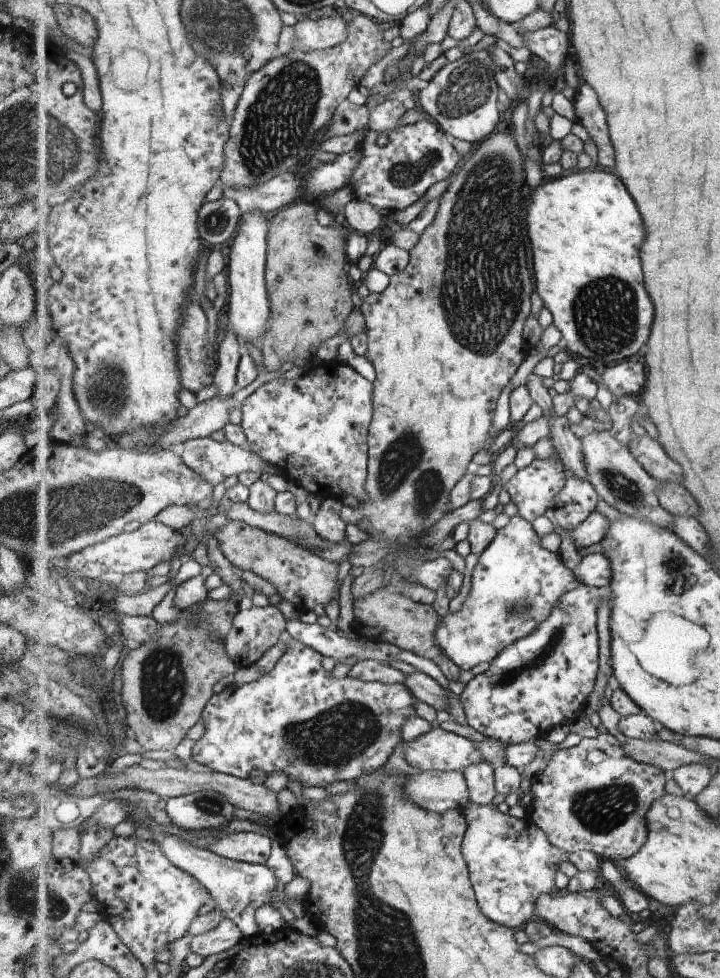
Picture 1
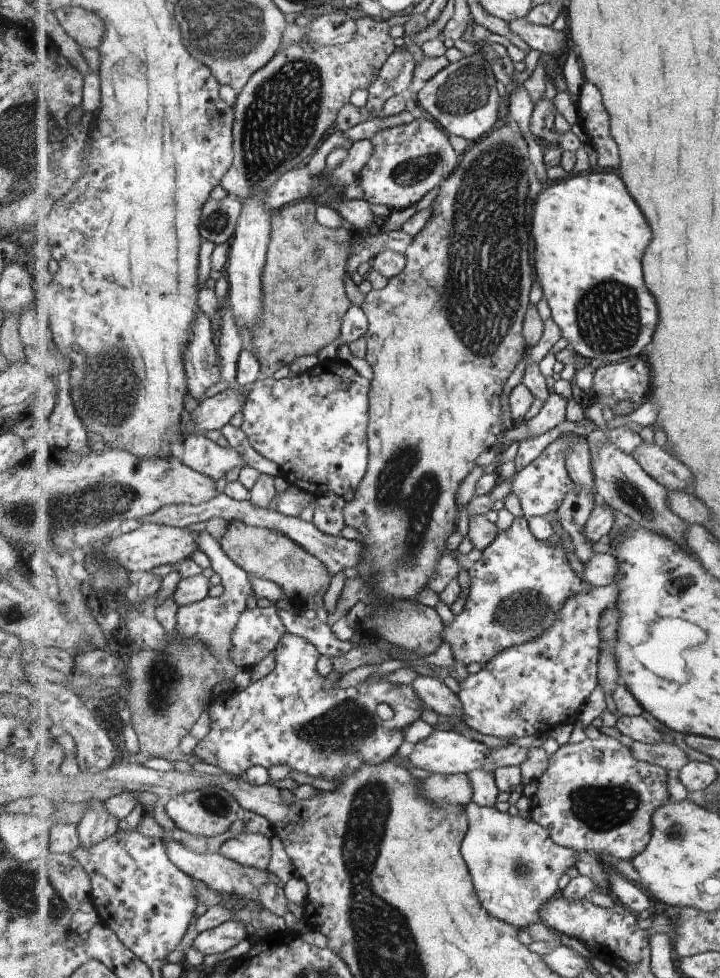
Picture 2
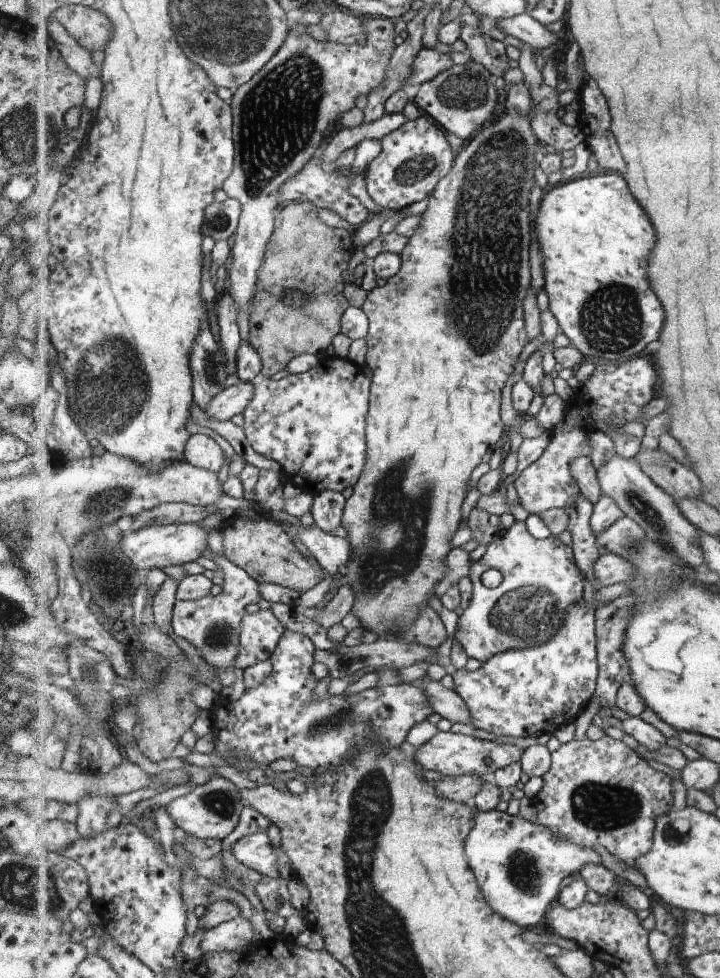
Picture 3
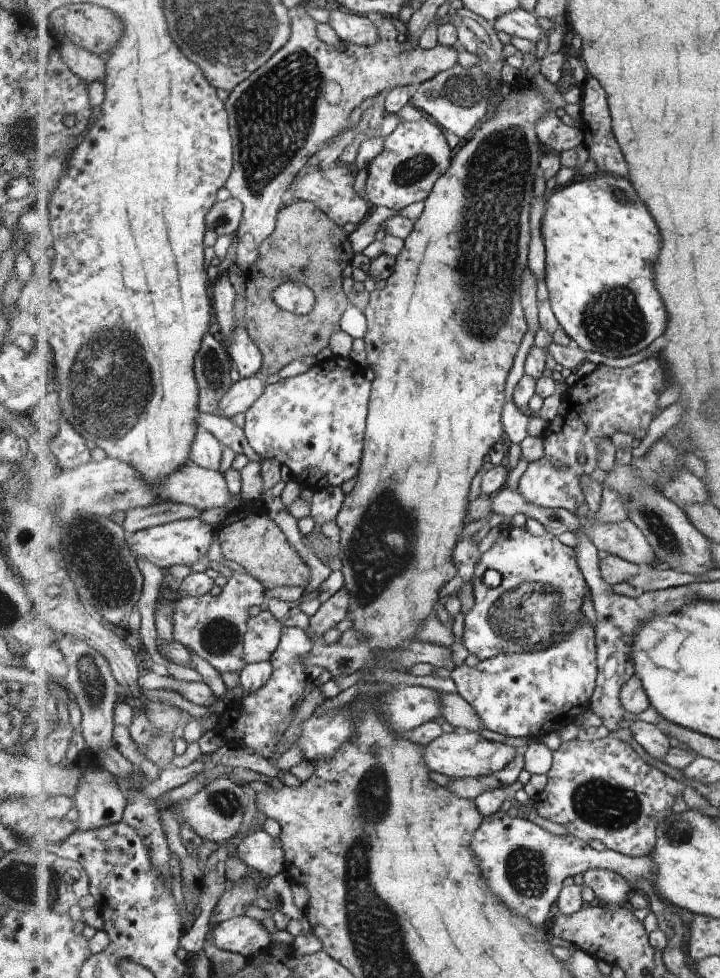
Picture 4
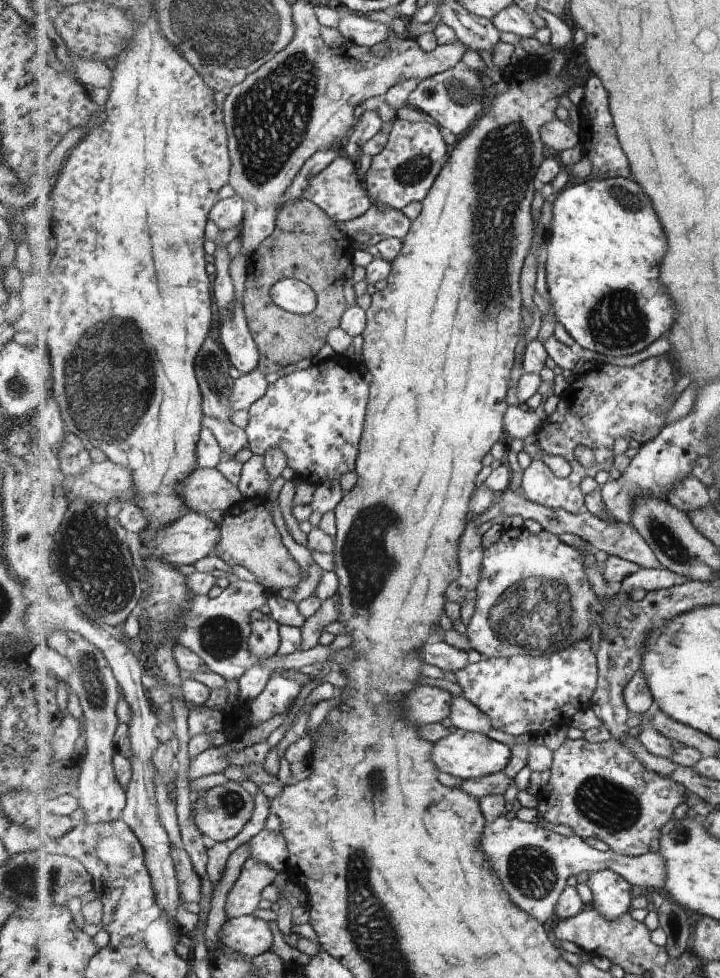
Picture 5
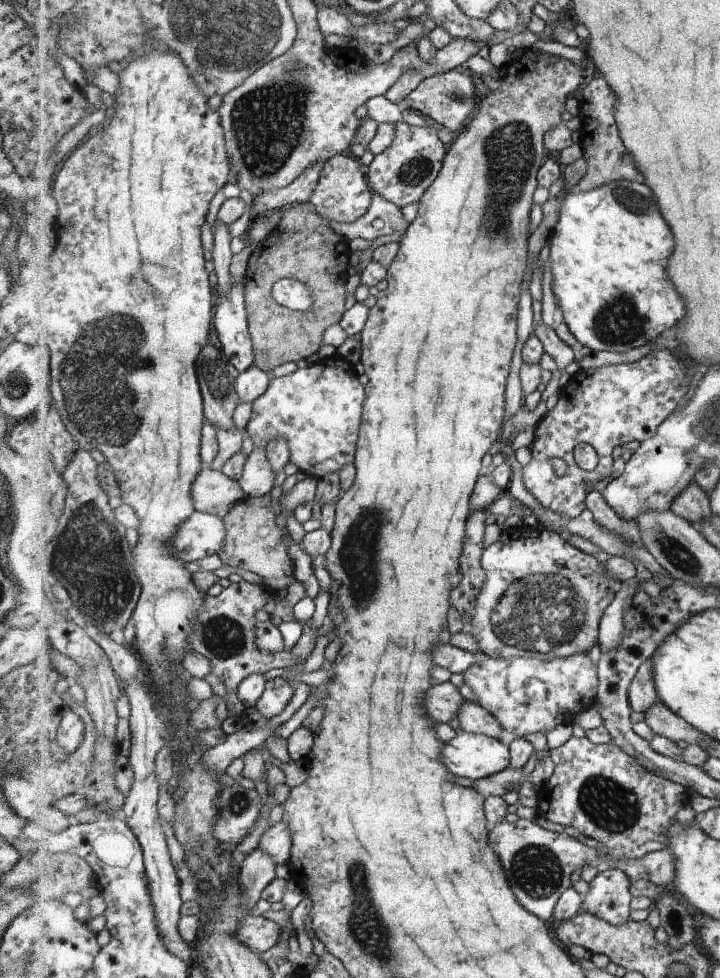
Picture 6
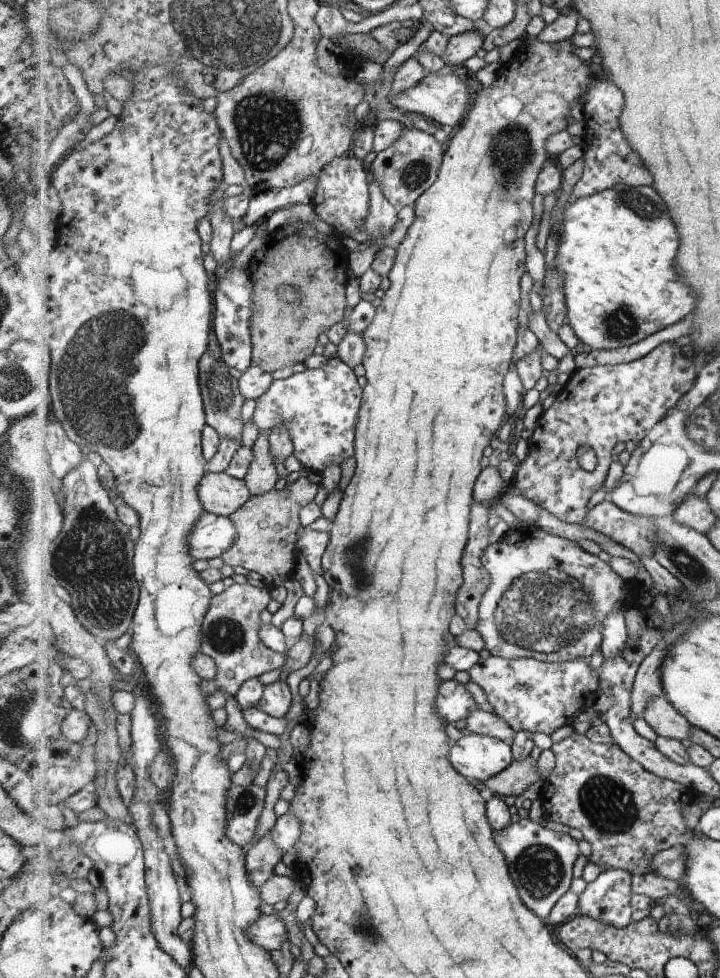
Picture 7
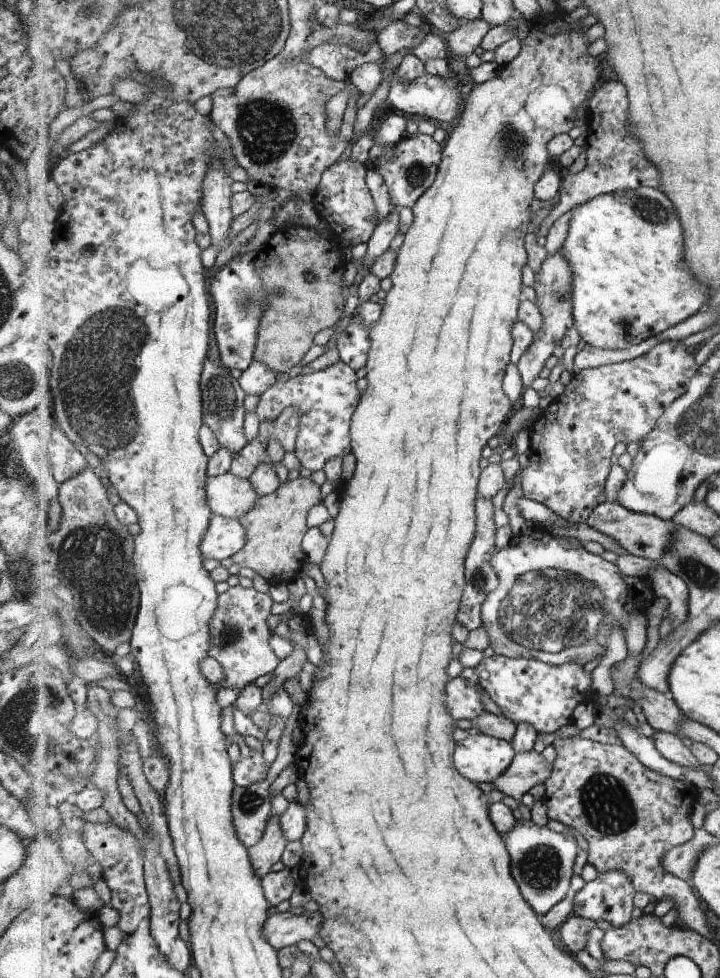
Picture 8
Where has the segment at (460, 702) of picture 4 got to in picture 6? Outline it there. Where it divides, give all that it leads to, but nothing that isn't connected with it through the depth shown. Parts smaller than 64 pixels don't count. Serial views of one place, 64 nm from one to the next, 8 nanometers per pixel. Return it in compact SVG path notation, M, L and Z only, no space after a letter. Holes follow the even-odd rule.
M470 701L465 702L465 708L461 708L458 721L462 730L468 733L483 733L498 738L505 731L501 722L489 710L485 710L479 703Z

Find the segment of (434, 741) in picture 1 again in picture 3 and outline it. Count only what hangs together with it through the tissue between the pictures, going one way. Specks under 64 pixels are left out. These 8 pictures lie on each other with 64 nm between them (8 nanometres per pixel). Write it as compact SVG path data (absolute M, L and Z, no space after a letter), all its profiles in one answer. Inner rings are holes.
M442 732L432 738L427 744L415 750L415 758L424 769L440 772L442 776L477 775L491 777L500 768L508 767L522 760L524 750L516 745L498 744L471 735L455 732Z

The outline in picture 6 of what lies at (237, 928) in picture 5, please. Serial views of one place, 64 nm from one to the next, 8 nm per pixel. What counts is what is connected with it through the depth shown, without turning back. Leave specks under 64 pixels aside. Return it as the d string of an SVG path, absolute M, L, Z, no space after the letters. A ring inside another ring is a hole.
M252 914L241 922L237 936L241 938L241 944L263 954L263 952L271 950L281 938L281 926L277 925L272 920Z

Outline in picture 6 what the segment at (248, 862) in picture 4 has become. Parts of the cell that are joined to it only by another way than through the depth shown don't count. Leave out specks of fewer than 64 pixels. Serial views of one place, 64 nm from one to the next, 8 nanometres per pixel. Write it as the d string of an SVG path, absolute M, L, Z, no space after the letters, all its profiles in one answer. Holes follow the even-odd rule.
M281 820L279 824L270 827L262 834L257 847L265 850L279 866L289 865L293 848L293 834L289 824Z

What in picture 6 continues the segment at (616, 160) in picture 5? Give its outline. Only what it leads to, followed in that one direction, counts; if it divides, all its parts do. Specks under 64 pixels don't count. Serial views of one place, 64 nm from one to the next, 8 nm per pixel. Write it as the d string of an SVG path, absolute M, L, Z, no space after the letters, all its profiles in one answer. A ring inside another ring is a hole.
M595 78L584 86L579 101L580 143L584 150L584 160L587 162L587 171L578 187L585 192L593 192L594 188L615 182L616 180L637 180L639 172L635 170L633 156L625 150L617 122L615 122L615 96L605 78Z

